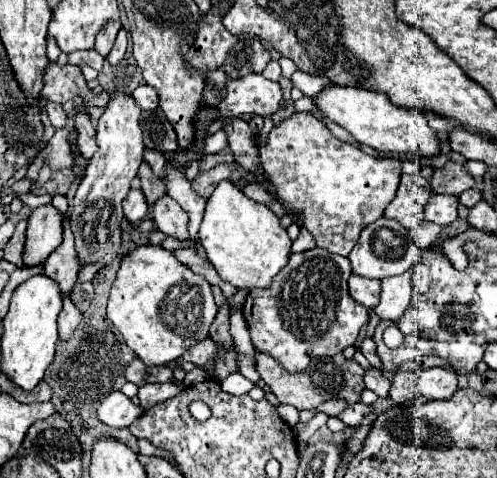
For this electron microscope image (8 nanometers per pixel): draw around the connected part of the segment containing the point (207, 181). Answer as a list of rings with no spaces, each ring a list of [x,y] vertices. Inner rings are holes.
[[[224,163],[224,165],[218,165],[218,167],[214,167],[214,169],[208,169],[208,171],[200,173],[196,179],[192,179],[192,189],[194,189],[200,197],[208,199],[208,197],[212,195],[214,187],[216,187],[222,179],[230,179],[230,171],[232,171],[234,167],[236,167],[236,163]]]

